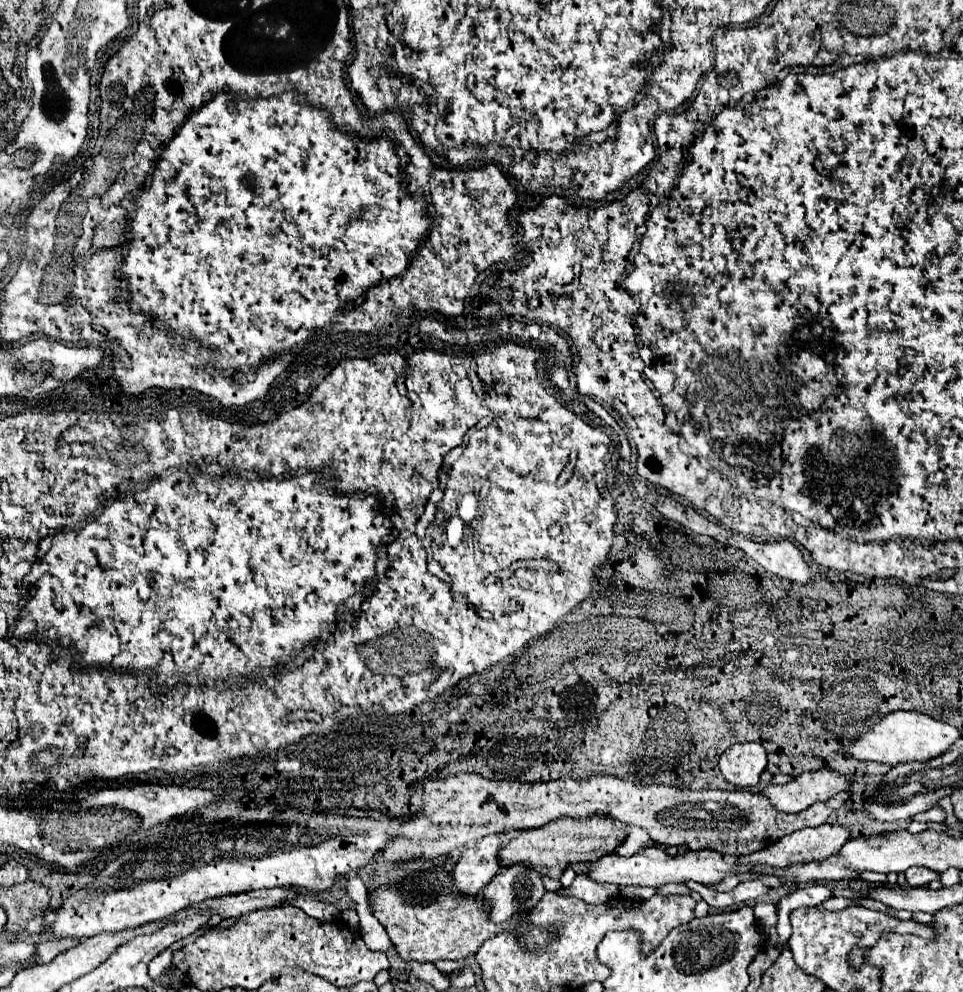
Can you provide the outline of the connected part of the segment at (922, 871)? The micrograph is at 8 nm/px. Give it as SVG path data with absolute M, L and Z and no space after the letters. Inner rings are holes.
M910 867L906 871L906 881L910 887L926 887L930 881L936 881L936 879L940 879L940 875L926 867Z

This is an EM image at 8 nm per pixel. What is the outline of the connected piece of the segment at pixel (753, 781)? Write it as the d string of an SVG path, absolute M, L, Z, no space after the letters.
M740 743L740 745L734 745L720 755L718 767L730 785L734 785L734 787L756 787L760 781L760 773L766 769L766 751L760 743Z

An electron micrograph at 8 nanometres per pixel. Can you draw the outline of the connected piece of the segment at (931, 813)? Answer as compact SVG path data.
M932 807L932 809L920 813L920 815L912 817L912 819L914 821L924 821L924 823L930 823L930 821L934 821L934 823L946 823L946 813L944 813L942 807Z

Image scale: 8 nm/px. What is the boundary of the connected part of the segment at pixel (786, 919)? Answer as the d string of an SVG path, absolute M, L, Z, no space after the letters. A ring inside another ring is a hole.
M806 885L806 887L798 887L794 893L780 899L780 903L778 903L778 927L776 927L778 935L780 935L780 943L788 941L792 934L790 913L794 909L816 907L830 897L832 897L830 887L826 887L826 885Z

